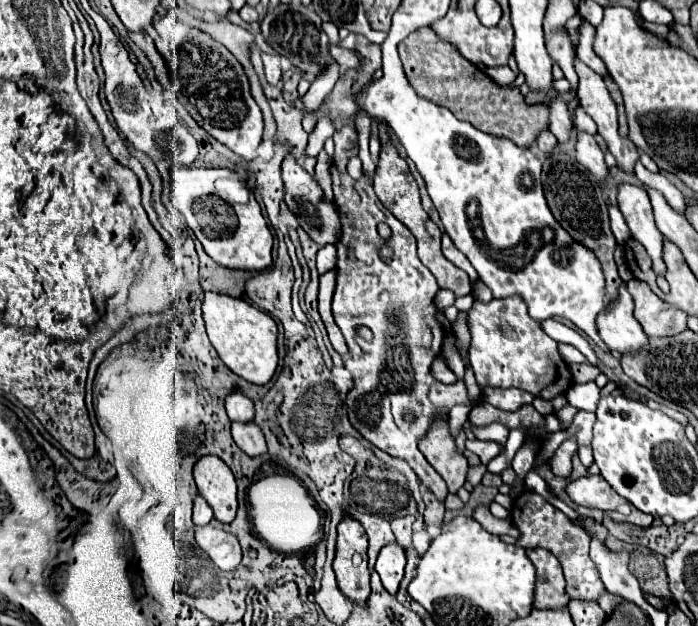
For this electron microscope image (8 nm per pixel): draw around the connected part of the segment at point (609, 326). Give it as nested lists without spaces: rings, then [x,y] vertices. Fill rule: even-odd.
[[[619,288],[619,300],[609,312],[597,316],[597,328],[605,344],[619,354],[639,354],[649,338],[643,326],[633,316],[633,298],[627,288]]]

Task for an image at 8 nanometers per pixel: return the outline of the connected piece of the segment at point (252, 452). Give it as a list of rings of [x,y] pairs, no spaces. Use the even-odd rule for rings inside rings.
[[[233,422],[231,434],[233,434],[235,444],[237,444],[247,456],[261,456],[261,454],[267,452],[267,444],[265,444],[263,432],[261,432],[261,428],[259,428],[255,422],[247,422],[247,424]]]

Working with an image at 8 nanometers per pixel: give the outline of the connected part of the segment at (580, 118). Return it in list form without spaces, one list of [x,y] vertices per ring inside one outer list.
[[[575,106],[573,116],[575,116],[575,118],[573,118],[573,122],[575,122],[577,132],[587,132],[587,134],[595,134],[595,132],[597,132],[595,122],[589,118],[589,114],[587,114],[581,106]]]

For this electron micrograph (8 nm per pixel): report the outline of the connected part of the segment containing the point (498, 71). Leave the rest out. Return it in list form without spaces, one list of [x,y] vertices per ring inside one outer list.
[[[493,66],[493,68],[487,68],[485,72],[487,72],[491,78],[495,78],[497,84],[503,84],[503,86],[505,86],[505,84],[511,84],[511,82],[515,80],[515,76],[517,76],[509,66]]]

